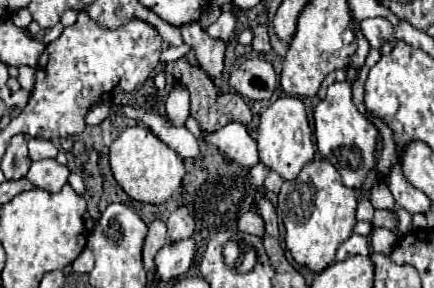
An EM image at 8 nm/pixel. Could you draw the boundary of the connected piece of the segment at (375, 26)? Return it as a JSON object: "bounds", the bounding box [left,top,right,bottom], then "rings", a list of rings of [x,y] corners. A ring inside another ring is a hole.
{"bounds":[361,16,395,48],"rings":[[[381,16],[361,20],[361,30],[363,30],[363,36],[369,40],[371,48],[381,48],[383,42],[395,40],[393,24],[387,18],[381,18]]]}

